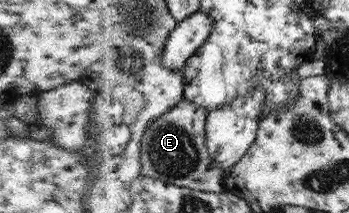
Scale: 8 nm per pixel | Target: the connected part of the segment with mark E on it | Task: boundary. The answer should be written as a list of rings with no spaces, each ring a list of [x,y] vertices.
[[[184,98],[178,103],[178,106],[170,109],[160,118],[154,119],[150,123],[149,129],[145,132],[143,140],[143,175],[203,192],[226,192],[228,190],[226,185],[227,172],[213,157],[209,149],[207,136],[209,113],[209,110],[202,105]]]

